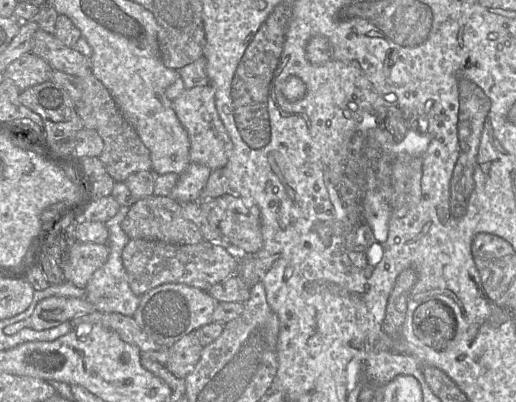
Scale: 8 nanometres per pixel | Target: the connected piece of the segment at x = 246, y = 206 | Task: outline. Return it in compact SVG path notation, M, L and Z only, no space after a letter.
M234 193L216 199L225 210L218 227L229 246L241 254L258 252L263 246L258 206Z

